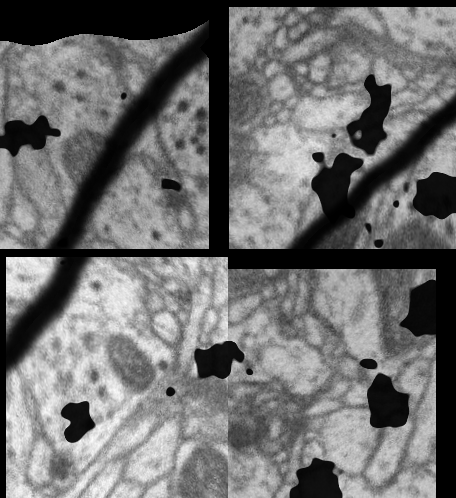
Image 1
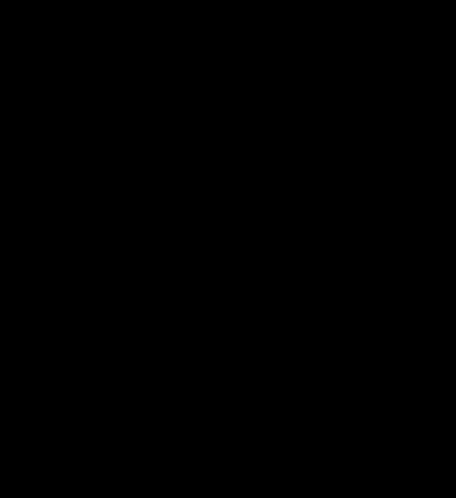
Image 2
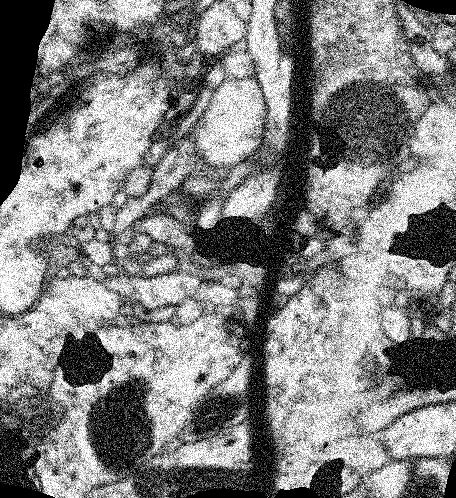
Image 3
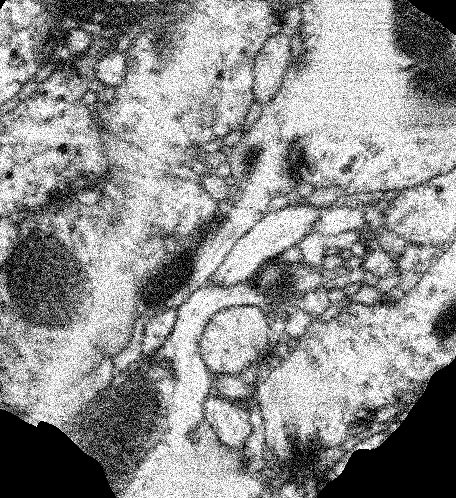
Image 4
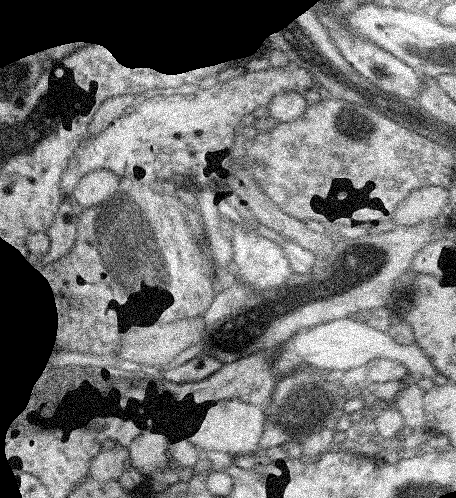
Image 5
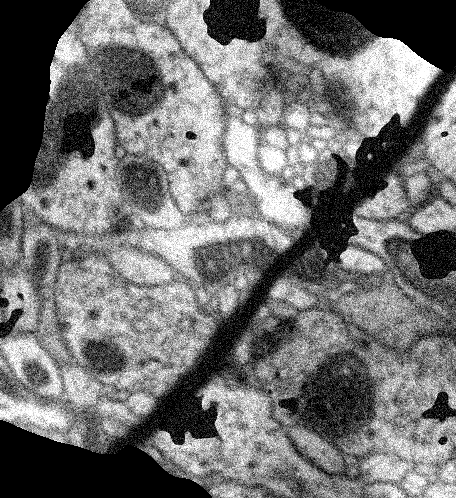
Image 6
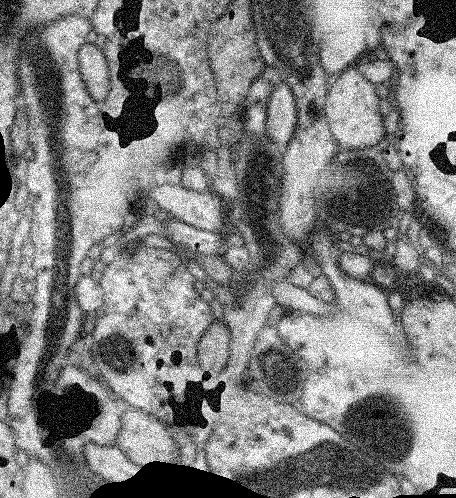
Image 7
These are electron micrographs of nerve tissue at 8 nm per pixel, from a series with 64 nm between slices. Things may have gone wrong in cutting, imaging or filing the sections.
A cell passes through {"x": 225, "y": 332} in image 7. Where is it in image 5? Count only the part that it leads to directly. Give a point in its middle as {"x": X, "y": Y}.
{"x": 426, "y": 203}

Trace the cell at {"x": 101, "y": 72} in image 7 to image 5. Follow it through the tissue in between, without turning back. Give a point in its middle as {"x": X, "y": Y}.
{"x": 95, "y": 186}

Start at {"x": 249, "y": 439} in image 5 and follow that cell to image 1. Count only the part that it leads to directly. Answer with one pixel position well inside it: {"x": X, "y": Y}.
{"x": 351, "y": 434}

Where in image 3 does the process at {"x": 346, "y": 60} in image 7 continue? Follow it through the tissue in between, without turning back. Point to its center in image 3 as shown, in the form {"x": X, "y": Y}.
{"x": 219, "y": 30}

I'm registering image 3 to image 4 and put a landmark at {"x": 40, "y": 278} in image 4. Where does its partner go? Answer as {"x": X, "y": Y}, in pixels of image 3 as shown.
{"x": 376, "y": 120}

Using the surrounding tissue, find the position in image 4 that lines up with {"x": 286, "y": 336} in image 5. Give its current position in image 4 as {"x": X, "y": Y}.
{"x": 231, "y": 250}

